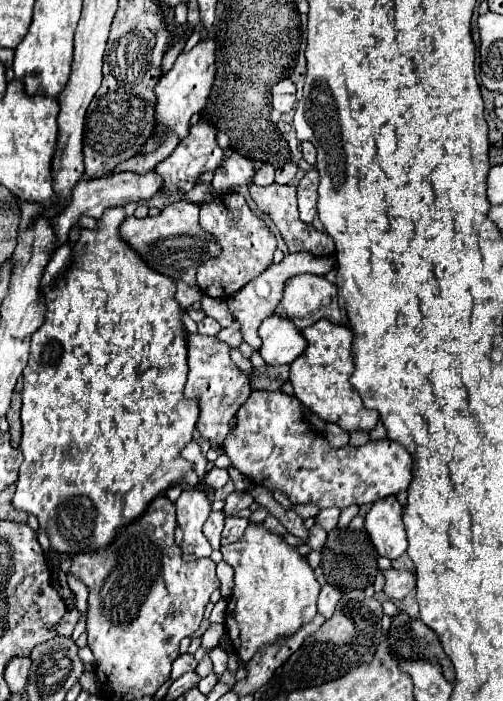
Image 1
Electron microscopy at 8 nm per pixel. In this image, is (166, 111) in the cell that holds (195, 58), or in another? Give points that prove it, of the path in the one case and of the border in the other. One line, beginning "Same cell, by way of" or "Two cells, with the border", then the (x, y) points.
Same cell, by way of (184, 84)

